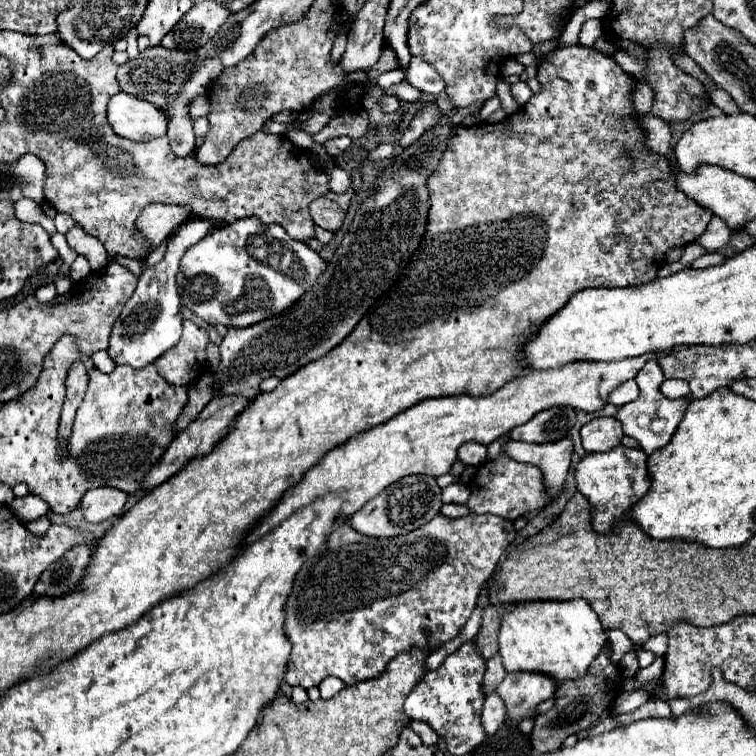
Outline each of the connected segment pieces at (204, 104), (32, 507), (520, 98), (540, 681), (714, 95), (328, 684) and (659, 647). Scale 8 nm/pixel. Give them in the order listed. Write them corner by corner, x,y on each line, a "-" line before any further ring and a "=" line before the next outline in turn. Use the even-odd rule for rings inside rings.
196,96
192,102
188,102
188,114
192,120
206,116
210,110
210,100
206,96
=
28,494
24,498
16,498
12,504
10,504
10,510
22,520
22,522
30,522
30,520
36,520
38,516
44,516
46,512
50,512
48,504
44,500
40,500
38,496
34,494
=
516,82
516,84
512,84
512,96
514,96
514,100
516,100
520,106
524,106
524,104
530,100
532,92
530,92
530,88
528,88
526,82
=
510,672
498,686
498,694
506,704
508,718
518,724
522,718
532,716
534,708
552,698
556,690
556,680
540,672
=
720,88
706,90
710,95
711,102
722,109
726,114
738,114
741,112
731,96
=
328,676
328,678
324,678
322,684
320,684
320,696
322,696
322,698
332,698
332,696
338,694
344,686
346,686
346,684
344,684
340,678
=
656,634
654,638
650,638
650,640
644,644
644,648
646,648
646,650
652,650
656,656
664,656
666,646
668,646
666,634

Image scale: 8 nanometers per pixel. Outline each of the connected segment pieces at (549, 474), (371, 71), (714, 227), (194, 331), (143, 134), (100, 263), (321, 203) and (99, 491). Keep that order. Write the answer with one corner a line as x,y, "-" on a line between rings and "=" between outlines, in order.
570,438
550,442
550,444
526,444
526,442
508,442
502,446
502,452
514,460
530,462
542,470
544,488
548,502
554,504
564,494
564,484
570,470
574,444
=
386,46
386,48
384,48
384,52
382,52
382,56
380,56
380,60
378,60
372,68
368,68
368,70
366,70
366,72
368,72
368,76
370,76
370,84
374,84
374,82
376,82
376,78
378,78
382,72
388,72
388,70
394,70
394,68
398,68
396,52
394,52
390,46
=
714,216
712,222
708,224
706,232
696,240
700,246
704,246
707,251
717,251
730,241
730,230
724,224
722,218
=
184,320
184,332
180,342
172,350
166,350
154,362
158,374
170,384
190,386
206,372
206,344
208,332
196,326
192,320
=
116,94
108,102
108,122
118,136
146,142
166,136
168,112
132,94
=
78,224
66,234
66,240
68,240
68,246
76,254
82,254
88,258
92,270
100,270
108,264
108,254
106,254
106,248
102,246
102,242
96,236
86,234
=
322,196
322,198
316,198
310,204
310,216
318,226
322,226
322,228
326,228
330,232
336,232
342,226
344,210
340,210
336,202
=
92,488
84,494
80,502
80,510
84,518
92,524
100,524
104,520
116,518
122,514
122,508
128,500
128,494
114,490
114,488

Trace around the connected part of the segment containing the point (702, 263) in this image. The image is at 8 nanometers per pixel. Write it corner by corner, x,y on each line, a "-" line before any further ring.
707,252
692,262
692,268
710,268
710,266
718,266
726,260
724,254
717,252

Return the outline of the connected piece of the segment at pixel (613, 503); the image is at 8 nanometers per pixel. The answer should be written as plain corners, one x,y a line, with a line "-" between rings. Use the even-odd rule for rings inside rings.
618,444
608,452
586,454
576,464
576,488
590,502
592,526
602,534
610,534
610,526
628,514
628,506
638,502
650,486
646,470
646,454
640,448
628,448

